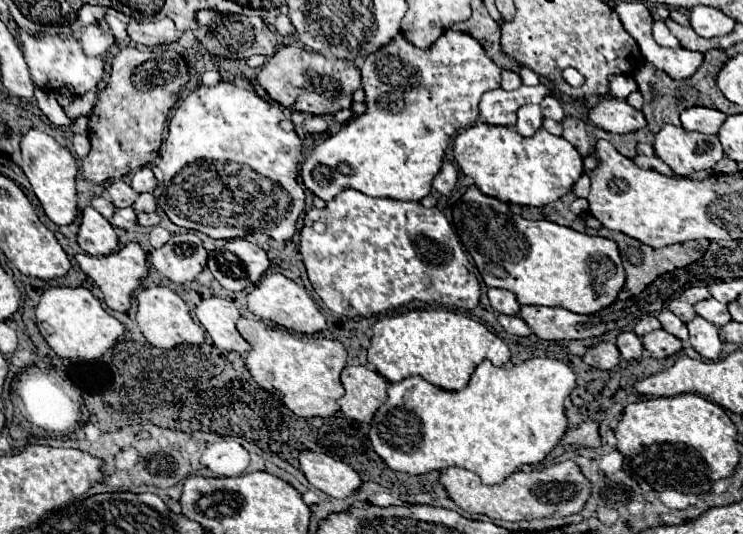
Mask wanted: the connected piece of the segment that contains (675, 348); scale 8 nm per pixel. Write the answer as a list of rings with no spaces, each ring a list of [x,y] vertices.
[[[653,330],[645,336],[641,336],[641,340],[643,340],[643,348],[653,358],[667,358],[681,350],[681,340],[677,340],[673,334],[665,332],[665,330]]]

